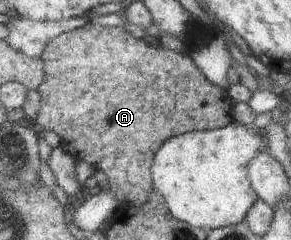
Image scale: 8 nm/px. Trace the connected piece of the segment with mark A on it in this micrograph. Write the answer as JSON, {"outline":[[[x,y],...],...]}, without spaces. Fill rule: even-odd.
{"outline":[[[90,21],[86,26],[65,32],[54,38],[46,47],[43,60],[45,61],[46,80],[44,80],[44,84],[37,90],[41,95],[42,108],[40,108],[34,124],[40,130],[47,129],[54,131],[60,137],[61,146],[64,147],[64,150],[68,154],[72,155],[72,158],[76,162],[90,162],[97,170],[102,170],[109,180],[107,189],[111,190],[111,193],[118,198],[118,202],[121,202],[122,207],[129,205],[140,208],[140,206],[144,206],[151,199],[153,192],[157,190],[153,183],[154,160],[157,159],[158,150],[162,148],[162,145],[167,140],[192,131],[216,130],[234,122],[232,118],[234,106],[230,106],[232,97],[229,94],[228,88],[222,88],[221,85],[214,84],[189,54],[170,50],[170,48],[166,48],[160,44],[157,46],[150,45],[143,39],[135,38],[126,32],[124,26],[114,27]]]}

